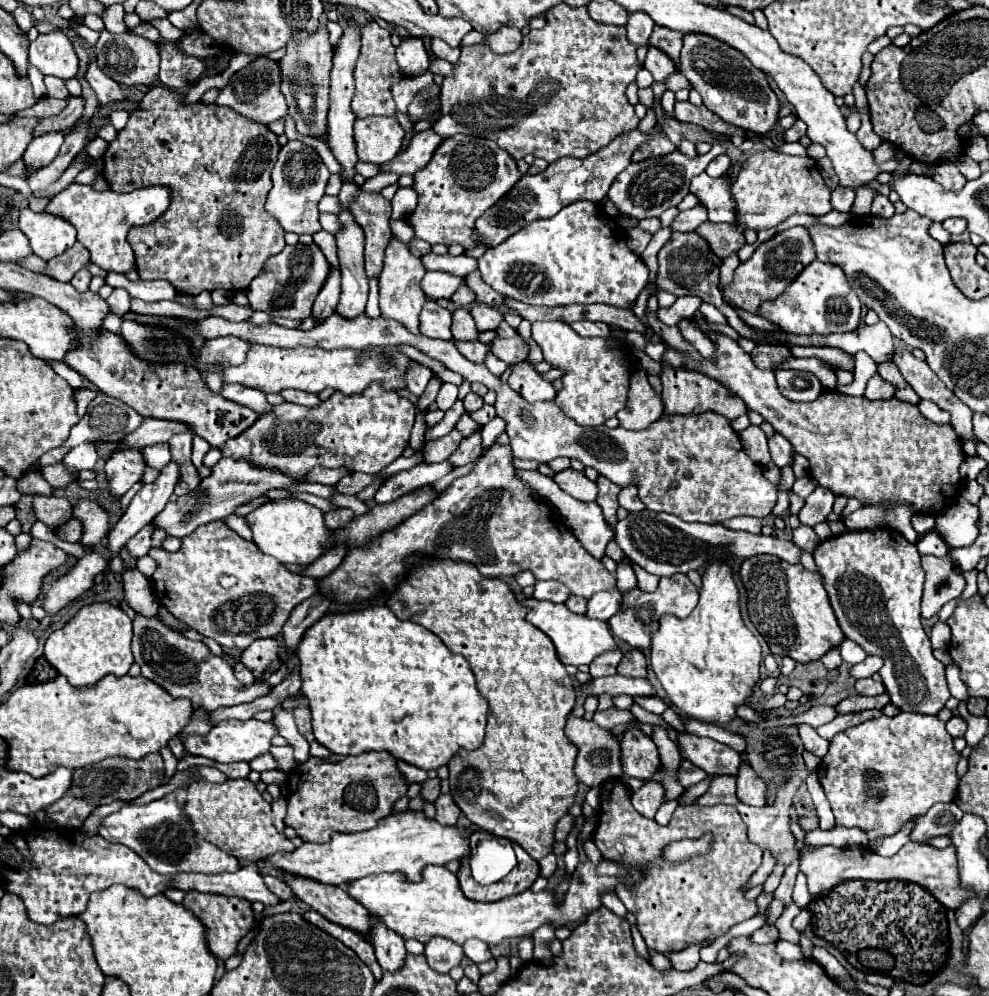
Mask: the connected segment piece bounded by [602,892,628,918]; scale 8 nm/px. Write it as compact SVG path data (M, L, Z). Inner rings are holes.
M612 892L602 896L602 904L604 904L610 912L614 912L616 916L622 916L622 918L624 918L624 916L628 914L628 910L624 908L624 904L622 904L622 902L618 900L618 896L616 896L616 894L612 894Z

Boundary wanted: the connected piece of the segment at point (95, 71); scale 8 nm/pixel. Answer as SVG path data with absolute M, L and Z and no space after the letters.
M92 60L84 72L84 80L90 84L90 88L96 92L98 96L98 102L100 104L106 104L106 102L112 102L112 100L124 100L124 94L120 90L120 86L110 80L100 68L98 64Z

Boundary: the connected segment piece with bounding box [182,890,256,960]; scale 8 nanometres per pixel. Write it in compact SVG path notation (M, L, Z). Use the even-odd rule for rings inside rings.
M190 890L190 892L186 892L182 904L196 918L200 918L200 922L208 928L208 932L206 932L208 948L220 960L226 960L236 952L238 940L244 938L250 932L250 928L254 926L254 922L256 922L252 904L248 900L242 900L242 898L228 898L228 896L222 896L222 894L206 894L206 892L200 894L200 892Z

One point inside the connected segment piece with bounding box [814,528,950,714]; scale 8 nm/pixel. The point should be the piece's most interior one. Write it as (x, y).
(874, 579)

